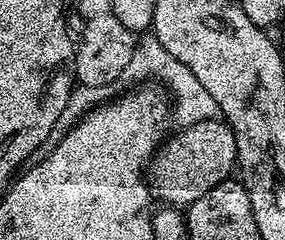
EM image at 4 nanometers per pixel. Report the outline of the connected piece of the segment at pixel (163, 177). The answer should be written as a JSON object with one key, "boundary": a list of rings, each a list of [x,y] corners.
{"boundary":[[[217,117],[190,123],[179,128],[173,139],[167,138],[152,156],[151,163],[146,167],[146,178],[149,188],[157,200],[164,205],[187,205],[198,201],[202,193],[210,193],[214,185],[226,181],[237,170],[236,166],[236,142],[232,128],[224,122],[223,118]]]}

